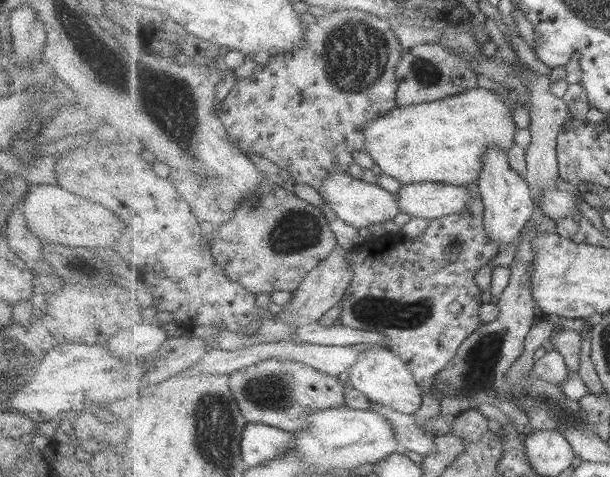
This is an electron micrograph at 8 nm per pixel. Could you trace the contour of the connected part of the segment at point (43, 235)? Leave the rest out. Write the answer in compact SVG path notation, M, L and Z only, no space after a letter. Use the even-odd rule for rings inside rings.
M58 185L31 186L25 196L22 211L27 229L42 242L89 244L89 248L99 250L97 246L111 246L125 232L125 226L113 216L113 212L105 212L99 204L71 194Z

